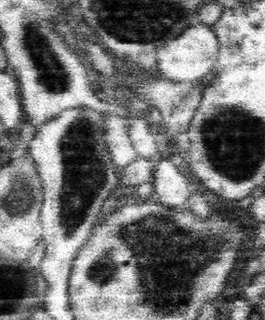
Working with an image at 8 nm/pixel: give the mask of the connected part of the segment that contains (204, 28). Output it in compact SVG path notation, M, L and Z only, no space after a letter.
M193 23L182 35L171 39L156 51L157 66L154 71L157 76L166 78L174 83L194 83L210 78L218 62L219 43L213 28L209 24Z

